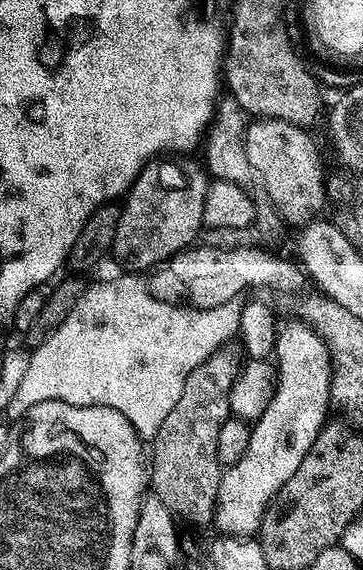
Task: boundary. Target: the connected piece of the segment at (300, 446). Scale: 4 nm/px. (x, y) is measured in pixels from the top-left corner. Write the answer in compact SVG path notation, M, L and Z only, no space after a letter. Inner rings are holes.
M307 320L288 321L279 326L276 335L274 352L274 368L276 371L276 390L262 415L252 425L250 447L246 447L246 455L238 459L238 463L227 466L221 475L221 485L218 487L214 525L220 528L224 535L251 538L259 530L264 512L276 497L277 491L298 471L298 463L306 459L306 451L318 439L320 428L329 420L328 405L332 396L332 354L323 337Z

